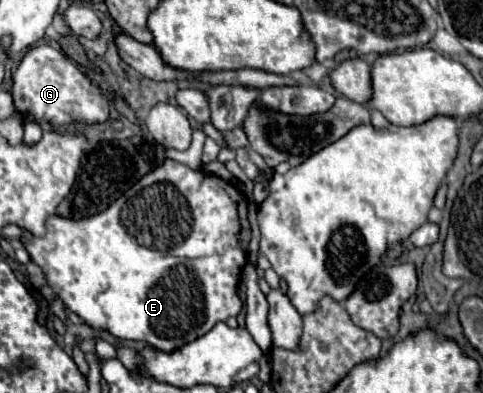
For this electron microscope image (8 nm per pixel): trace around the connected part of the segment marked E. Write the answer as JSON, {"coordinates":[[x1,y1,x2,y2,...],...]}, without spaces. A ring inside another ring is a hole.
{"coordinates":[[167,159,161,167,147,173,141,181,137,181,137,185,133,185,133,189,125,191,117,201,113,201,113,205,109,205,109,209,105,209,105,213,97,213,97,217,83,217,81,221,69,221,67,217,51,215,47,219,45,227,47,227,47,233,43,237,33,237,33,233,29,233,27,229,21,229,23,231,21,243,25,245,27,253,31,253,31,259,41,267,49,287,63,299,63,303,71,311,75,311,95,331,103,329,103,331,115,335,117,339,143,341,147,345,151,345,153,349,171,353,171,351,179,349,181,345,205,335,209,329,213,329,215,323,227,321,229,317,237,317,237,313,243,307,241,299,237,295,237,283,239,283,241,269,247,263,247,245,249,245,249,237,251,237,251,229,247,223,247,199,241,195,241,191,223,183,219,177,215,177,203,169,195,171,183,163]]}

